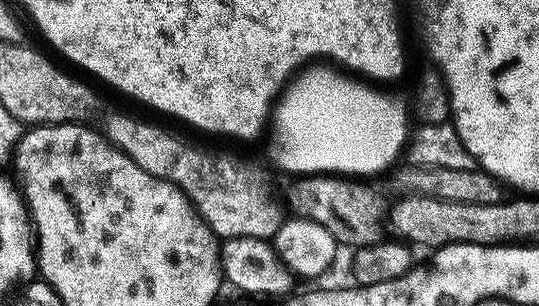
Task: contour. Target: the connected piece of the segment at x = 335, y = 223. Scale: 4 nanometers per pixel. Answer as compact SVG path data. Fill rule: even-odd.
M311 174L301 176L289 190L290 211L302 218L315 220L323 224L327 232L336 238L338 243L345 243L354 248L369 246L382 237L381 225L387 222L387 204L385 198L373 186L364 186L364 181L354 180L349 176L331 174Z

